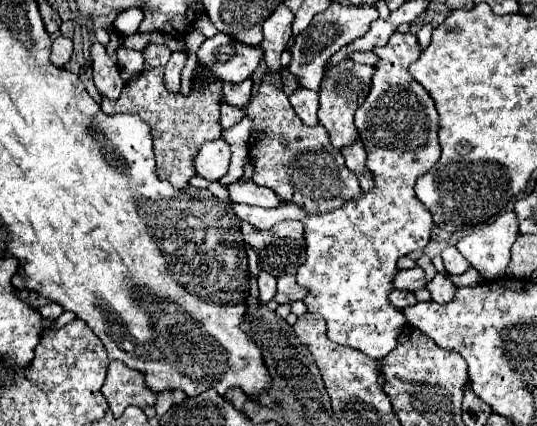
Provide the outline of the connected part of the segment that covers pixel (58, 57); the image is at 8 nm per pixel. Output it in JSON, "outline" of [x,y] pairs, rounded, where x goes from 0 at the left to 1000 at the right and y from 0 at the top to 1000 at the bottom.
{"outline":[[[108,85],[101,99],[97,99],[97,146],[104,155],[119,155],[134,131],[134,94],[130,89],[119,89],[119,85]]]}

